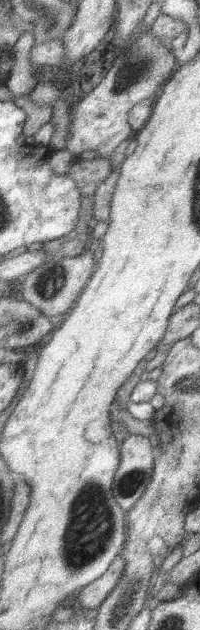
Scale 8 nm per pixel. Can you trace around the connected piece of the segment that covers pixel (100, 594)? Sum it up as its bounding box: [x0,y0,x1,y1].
[78,556,126,610]

